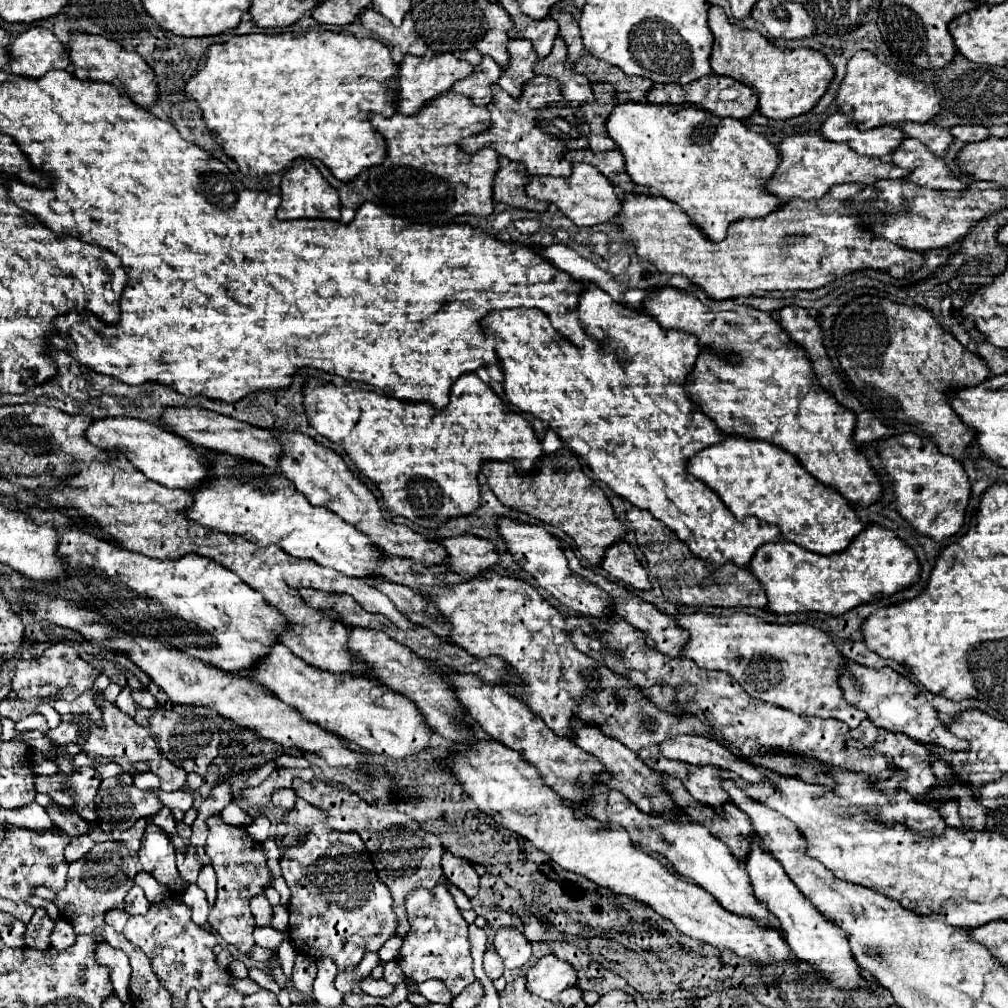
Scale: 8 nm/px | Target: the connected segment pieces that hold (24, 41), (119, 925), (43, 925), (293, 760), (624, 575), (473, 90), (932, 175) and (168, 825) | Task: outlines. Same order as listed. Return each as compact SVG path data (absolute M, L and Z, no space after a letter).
M31 26L29 30L17 34L7 50L9 70L19 76L41 78L49 70L63 70L69 66L65 46L53 32L41 26Z
M109 910L109 914L105 916L105 922L109 926L113 926L117 932L121 932L125 922L127 922L127 918L129 918L129 914L125 910Z
M37 908L31 922L27 924L25 944L35 950L47 950L49 948L49 934L53 930L55 920L47 914L45 908Z
M283 754L277 758L277 766L285 766L285 768L307 768L309 762L301 756L291 756L291 754Z
M615 542L605 550L601 568L605 568L613 578L637 588L649 590L651 582L639 560L635 558L631 546L627 542Z
M483 56L481 62L473 68L473 72L465 78L461 78L453 90L459 94L465 94L467 98L471 98L477 106L485 106L491 102L493 92L491 92L491 84L497 84L497 78L501 76L501 68L493 62L493 58Z
M903 138L901 144L891 152L891 162L909 174L905 182L929 186L935 190L965 190L967 182L953 176L941 158L931 154L927 146L913 138Z
M161 808L157 814L153 814L153 822L155 822L157 826L169 830L169 834L175 834L175 832L177 832L177 830L175 830L175 818L173 818L173 814L171 814L169 808L165 808L165 810Z

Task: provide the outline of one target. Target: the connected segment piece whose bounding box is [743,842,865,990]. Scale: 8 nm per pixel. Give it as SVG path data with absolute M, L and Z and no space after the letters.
M749 842L751 850L745 858L745 870L751 878L751 888L755 892L755 898L779 920L779 930L785 934L785 942L791 946L793 954L799 962L809 962L815 966L815 970L829 982L833 982L839 988L857 988L865 986L865 980L861 978L859 966L855 964L849 944L845 942L845 934L833 926L827 918L821 916L821 912L797 890L797 886L791 882L791 878L785 874L781 862L773 858L773 854L759 848L757 842Z

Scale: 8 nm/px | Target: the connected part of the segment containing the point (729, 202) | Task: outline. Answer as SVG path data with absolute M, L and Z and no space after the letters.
M621 102L615 104L607 118L607 134L617 144L625 158L625 172L635 184L647 186L651 194L663 196L681 206L699 230L711 240L723 240L727 226L741 218L761 218L781 206L779 198L765 194L763 184L777 168L777 148L761 134L747 128L737 118L719 118L709 110L697 106L659 106L649 102Z

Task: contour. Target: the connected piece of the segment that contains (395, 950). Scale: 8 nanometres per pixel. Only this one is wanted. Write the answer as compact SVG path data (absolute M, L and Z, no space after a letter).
M393 936L393 938L389 938L389 940L385 942L385 946L379 950L381 962L395 960L397 954L399 954L399 950L401 950L401 946L403 946L403 936Z

